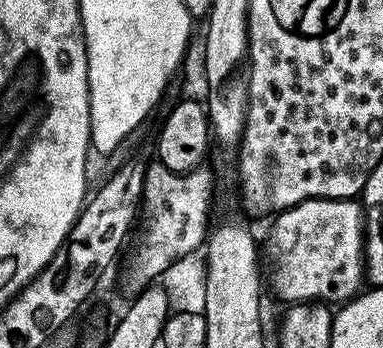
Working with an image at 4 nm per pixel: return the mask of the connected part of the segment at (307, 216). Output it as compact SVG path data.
M308 199L298 207L280 212L273 221L269 231L269 251L275 263L273 287L279 298L286 299L286 304L320 301L326 305L340 305L348 303L362 290L365 217L360 202Z

